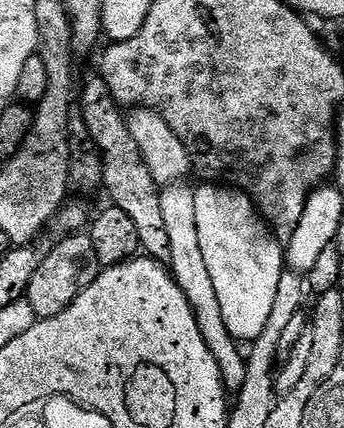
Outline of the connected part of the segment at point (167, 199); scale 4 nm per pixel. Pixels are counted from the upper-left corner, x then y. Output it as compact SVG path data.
M181 181L161 187L160 208L164 215L164 228L168 231L170 252L168 269L173 274L178 287L184 292L196 316L196 324L200 324L200 336L204 336L204 344L208 344L212 356L216 356L216 364L220 364L220 376L224 380L227 391L237 392L244 384L246 360L243 351L238 351L239 343L228 332L228 324L224 324L224 312L220 312L216 287L212 285L212 275L208 272L208 263L204 260L203 250L200 249L200 235L196 228L195 187L186 185L185 181Z

